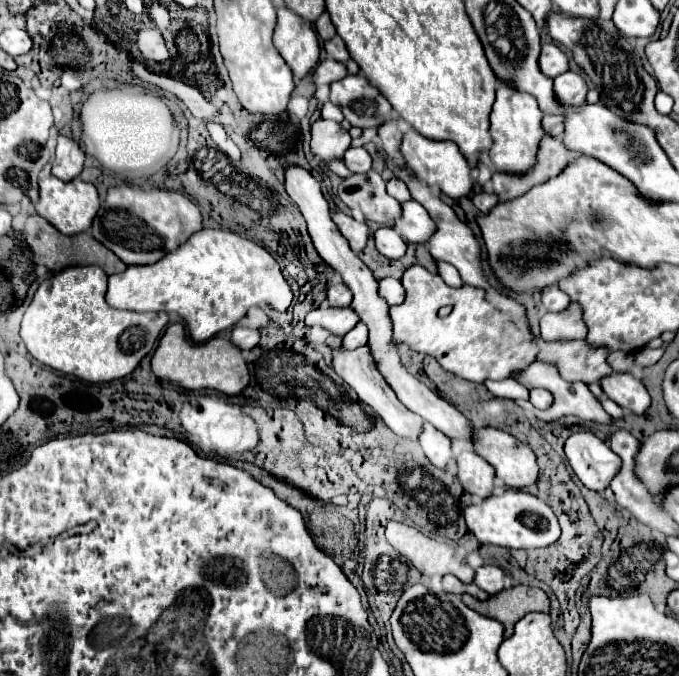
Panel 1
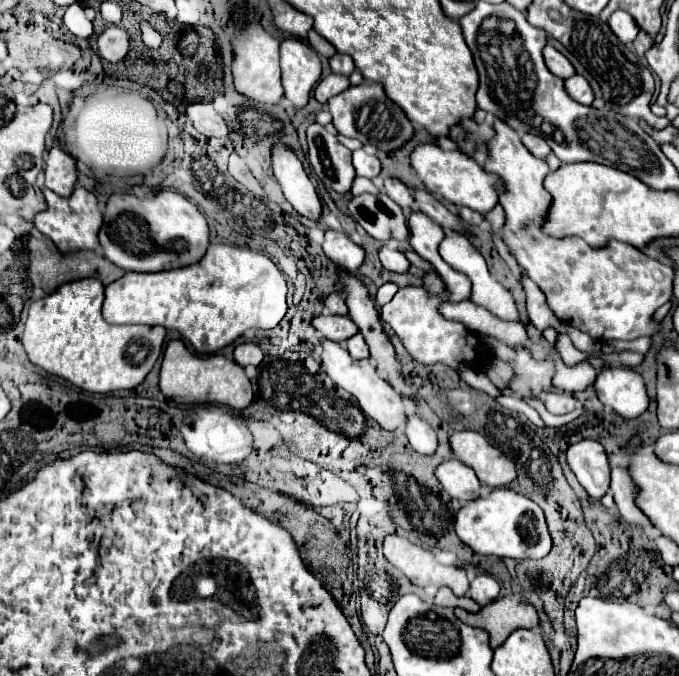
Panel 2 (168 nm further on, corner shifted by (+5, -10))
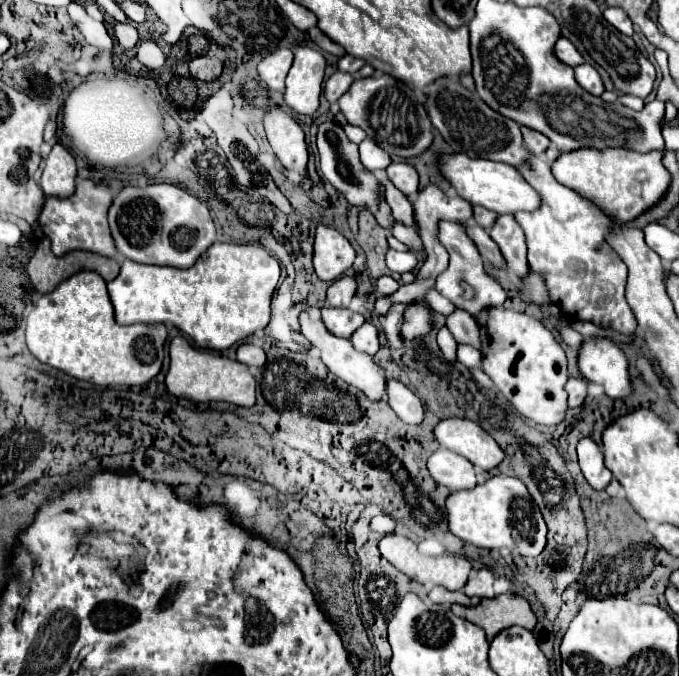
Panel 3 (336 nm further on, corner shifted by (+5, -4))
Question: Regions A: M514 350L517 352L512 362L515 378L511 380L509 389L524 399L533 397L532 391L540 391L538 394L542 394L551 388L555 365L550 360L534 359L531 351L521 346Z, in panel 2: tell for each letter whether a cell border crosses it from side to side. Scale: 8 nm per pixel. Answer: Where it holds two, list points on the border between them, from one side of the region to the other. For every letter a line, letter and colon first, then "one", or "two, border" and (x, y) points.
A: one

